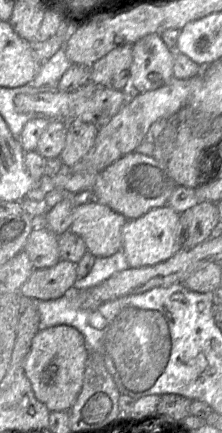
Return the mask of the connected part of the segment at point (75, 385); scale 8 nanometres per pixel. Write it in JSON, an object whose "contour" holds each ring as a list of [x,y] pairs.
{"contour":[[[69,325],[40,329],[32,339],[24,362],[24,372],[31,383],[35,397],[50,412],[68,411],[75,403],[83,385],[88,349],[83,335]]]}

